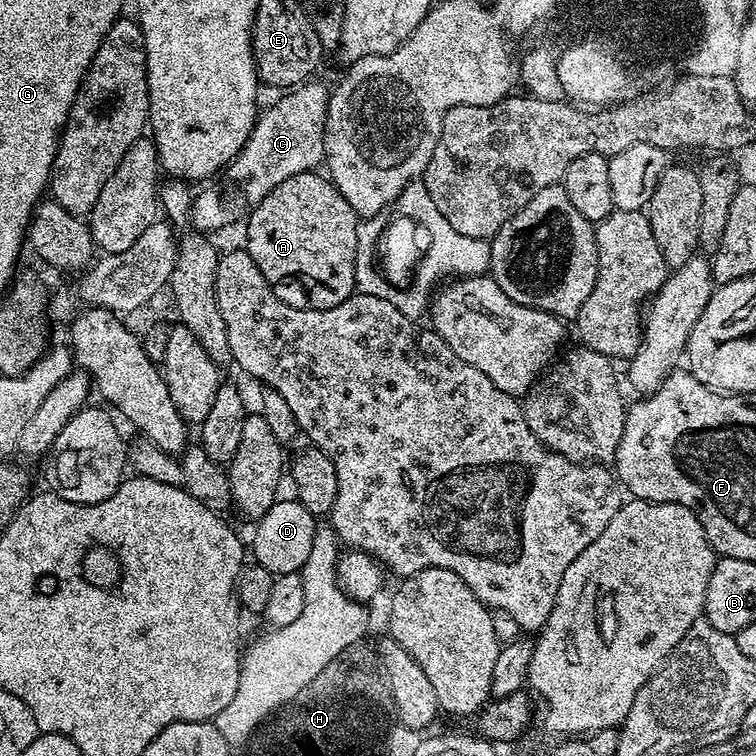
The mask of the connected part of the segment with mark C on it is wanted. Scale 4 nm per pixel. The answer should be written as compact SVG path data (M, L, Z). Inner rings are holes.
M315 80L307 81L301 85L297 85L296 88L283 93L283 96L280 100L276 101L265 113L264 111L257 117L256 124L252 127L250 138L247 139L247 142L244 143L243 150L240 151L239 155L235 157L227 165L224 171L219 175L217 179L218 184L214 184L206 189L204 189L201 193L198 192L193 197L193 204L191 214L189 216L189 221L191 227L195 231L200 231L205 234L213 234L212 232L216 230L220 230L230 224L234 224L238 221L240 223L245 221L249 214L251 214L254 209L261 204L262 199L266 198L267 194L270 194L272 190L278 185L281 185L282 182L286 181L288 178L292 178L294 174L300 174L308 171L313 171L316 167L321 165L321 162L324 160L324 150L325 150L325 120L328 118L328 97L330 95L330 90L328 86L324 86L318 82L314 82Z

